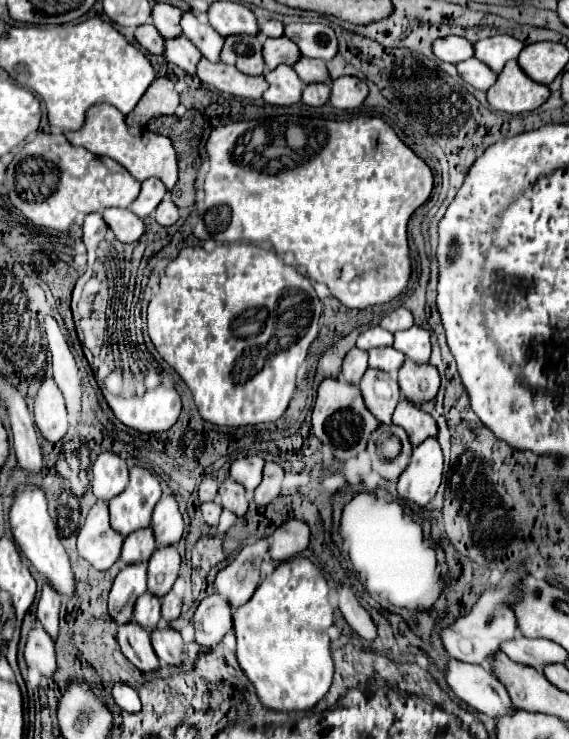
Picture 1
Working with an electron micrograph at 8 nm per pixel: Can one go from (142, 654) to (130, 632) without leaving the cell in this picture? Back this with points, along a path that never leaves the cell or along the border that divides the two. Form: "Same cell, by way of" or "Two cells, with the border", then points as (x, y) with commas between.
Same cell, by way of (134, 643)

